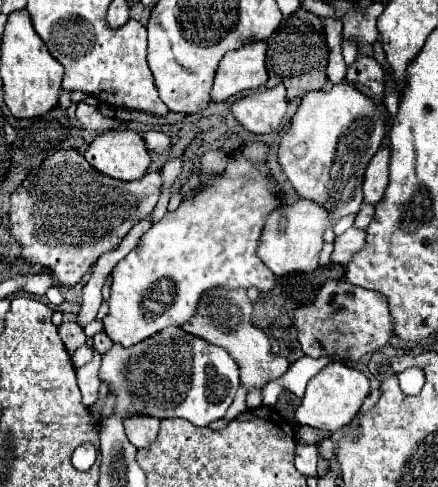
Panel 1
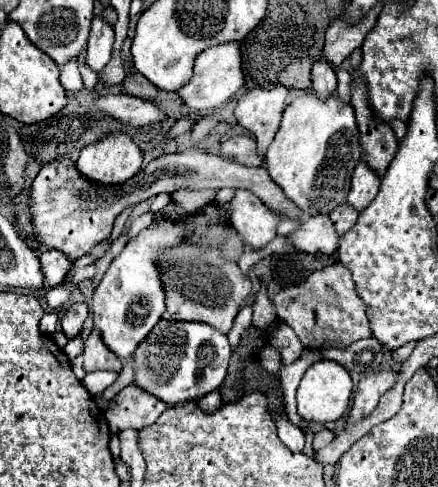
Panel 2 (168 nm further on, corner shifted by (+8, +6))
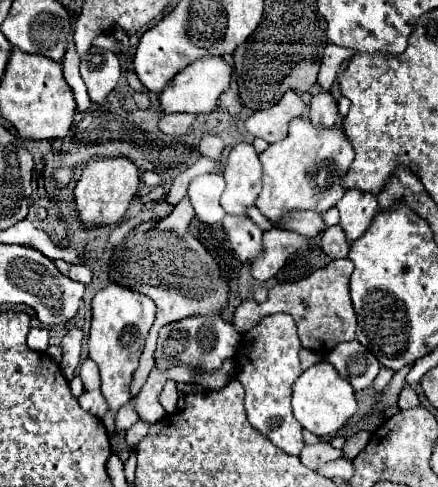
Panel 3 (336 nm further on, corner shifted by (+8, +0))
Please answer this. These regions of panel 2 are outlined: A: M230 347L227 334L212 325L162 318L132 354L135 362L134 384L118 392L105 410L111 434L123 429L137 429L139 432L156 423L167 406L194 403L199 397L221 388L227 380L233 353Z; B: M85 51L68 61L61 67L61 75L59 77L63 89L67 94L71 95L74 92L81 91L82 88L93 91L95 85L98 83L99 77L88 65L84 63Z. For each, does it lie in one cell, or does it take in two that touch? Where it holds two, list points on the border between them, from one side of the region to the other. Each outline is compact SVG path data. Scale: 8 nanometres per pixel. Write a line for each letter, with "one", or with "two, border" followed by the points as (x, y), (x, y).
A: two, border (134, 384), (151, 392), (167, 405)
B: two, border (78, 57), (77, 69), (81, 75), (83, 87)

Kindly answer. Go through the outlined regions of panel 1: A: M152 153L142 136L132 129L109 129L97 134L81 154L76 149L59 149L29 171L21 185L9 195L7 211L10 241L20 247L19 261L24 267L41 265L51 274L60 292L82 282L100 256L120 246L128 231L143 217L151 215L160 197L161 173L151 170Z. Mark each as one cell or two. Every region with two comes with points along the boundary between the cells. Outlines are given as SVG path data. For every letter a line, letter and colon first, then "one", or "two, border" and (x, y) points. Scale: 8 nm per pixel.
A: two, border (83, 154), (99, 172), (122, 180), (139, 178), (150, 170)

